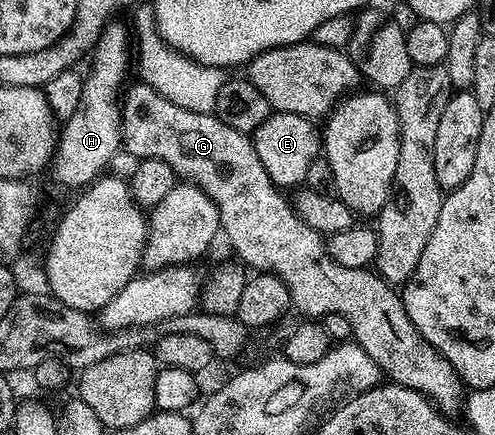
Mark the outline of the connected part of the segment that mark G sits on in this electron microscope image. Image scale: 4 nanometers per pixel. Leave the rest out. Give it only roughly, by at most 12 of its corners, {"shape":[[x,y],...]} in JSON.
{"shape":[[131,84],[122,149],[218,207],[243,266],[344,315],[393,384],[459,408],[458,373],[369,268],[340,267],[253,140]]}

